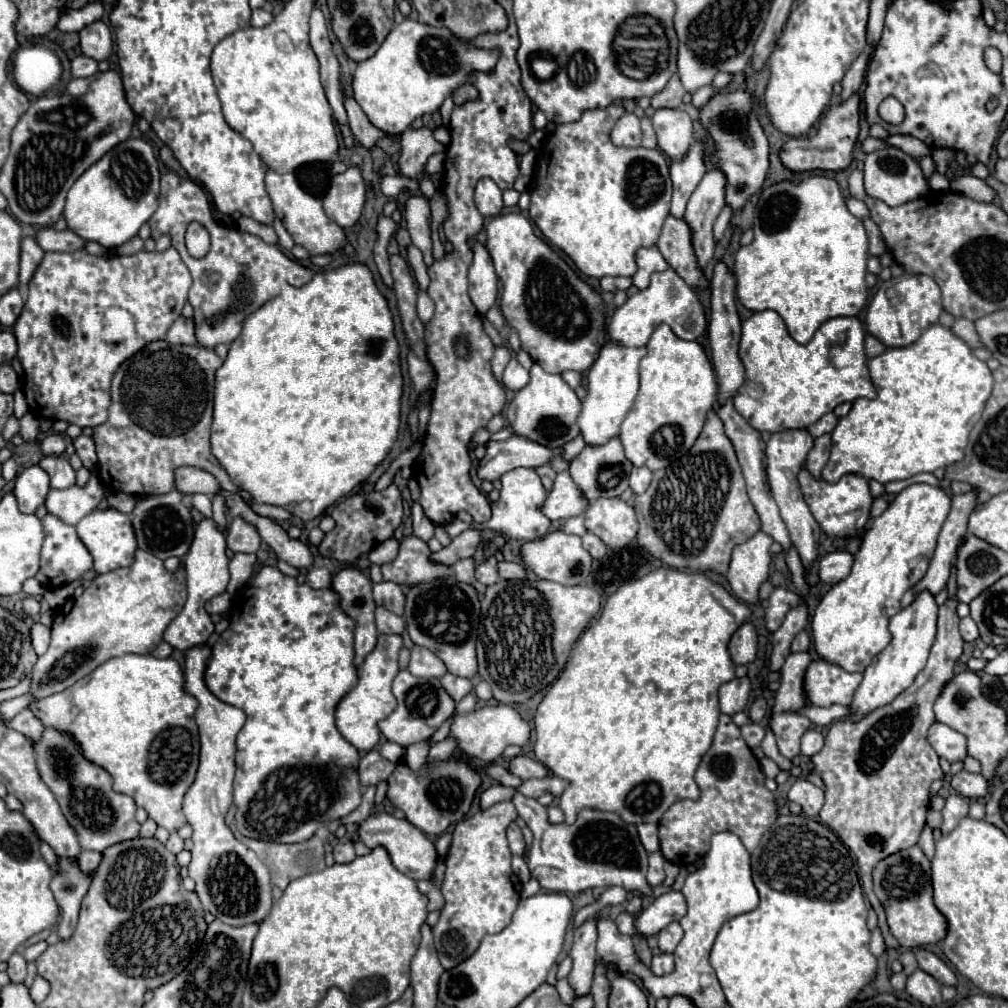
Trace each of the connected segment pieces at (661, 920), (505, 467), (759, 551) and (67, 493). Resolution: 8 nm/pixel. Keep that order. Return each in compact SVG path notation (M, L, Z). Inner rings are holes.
M667 891L653 899L653 903L635 915L635 933L643 939L657 935L671 921L679 921L687 911L685 897L679 891Z
M511 435L505 441L489 441L487 453L479 461L477 477L487 481L497 481L503 473L515 469L515 467L535 467L549 463L553 455L559 455L561 449L555 453L549 451L543 445L535 445L535 441L529 441L527 437Z
M759 531L749 541L733 549L727 581L735 597L747 605L759 603L759 589L769 577L771 545L773 545L773 537Z
M93 473L85 487L67 487L67 489L51 489L45 501L45 507L51 515L59 517L67 525L79 523L85 515L95 511L97 503L107 495L105 487L99 481L99 475Z

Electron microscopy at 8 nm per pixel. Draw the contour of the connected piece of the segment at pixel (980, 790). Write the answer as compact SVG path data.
M959 771L957 775L951 777L951 787L969 799L985 797L987 795L987 779L981 773L969 773L969 771Z

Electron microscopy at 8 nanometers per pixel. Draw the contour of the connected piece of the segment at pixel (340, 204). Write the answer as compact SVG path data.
M349 167L331 181L329 193L323 197L323 209L331 221L351 227L361 217L365 203L365 181L357 167Z

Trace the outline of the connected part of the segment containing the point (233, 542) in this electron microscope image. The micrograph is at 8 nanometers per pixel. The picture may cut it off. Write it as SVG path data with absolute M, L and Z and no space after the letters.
M235 517L229 525L229 533L227 533L227 547L233 553L255 553L259 549L259 533L247 525L243 519Z

